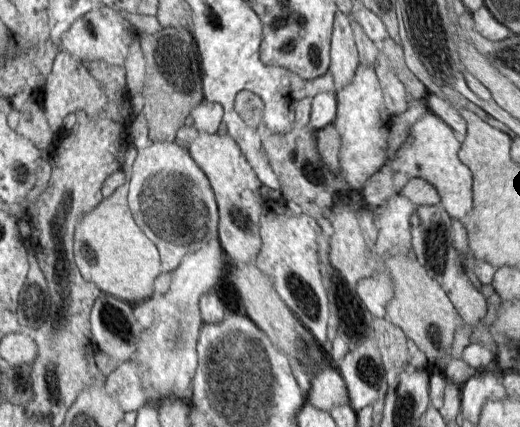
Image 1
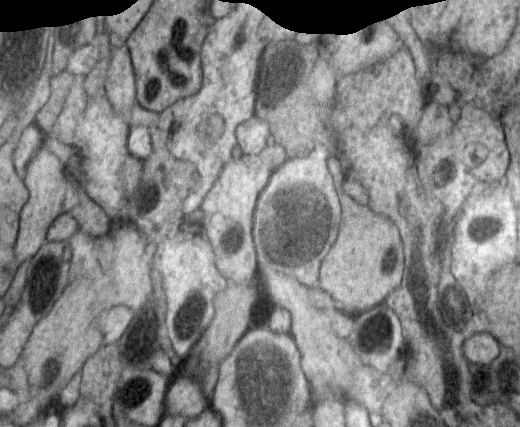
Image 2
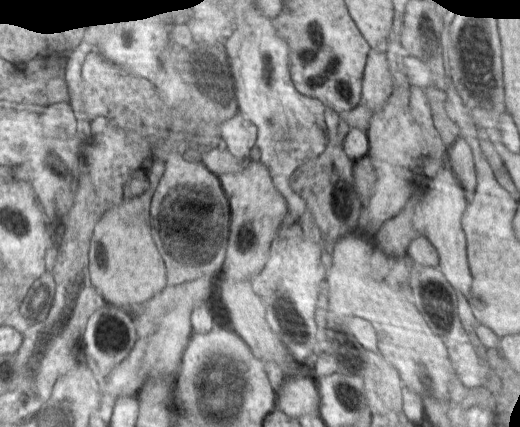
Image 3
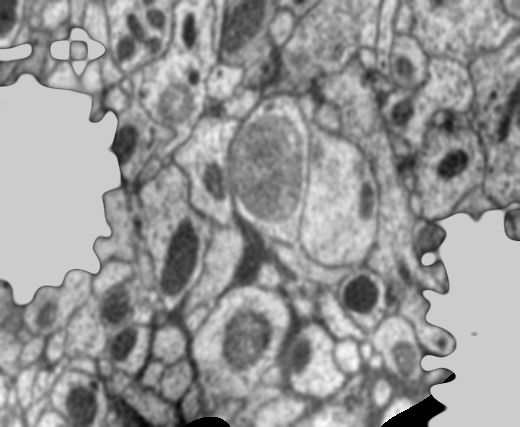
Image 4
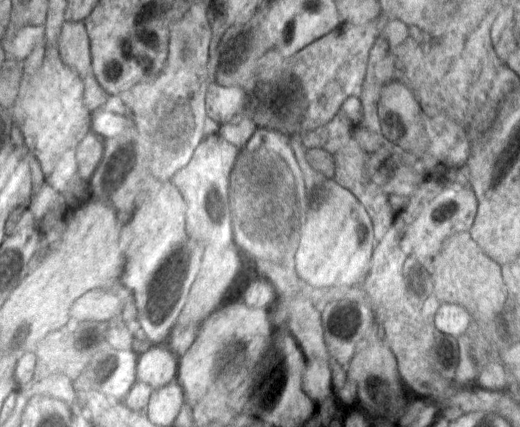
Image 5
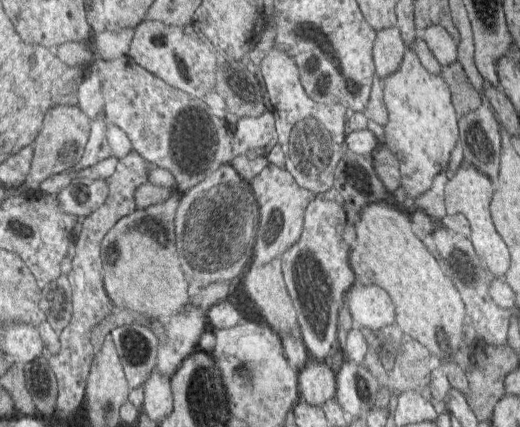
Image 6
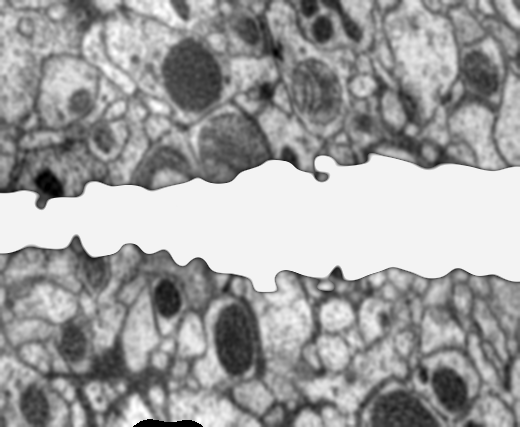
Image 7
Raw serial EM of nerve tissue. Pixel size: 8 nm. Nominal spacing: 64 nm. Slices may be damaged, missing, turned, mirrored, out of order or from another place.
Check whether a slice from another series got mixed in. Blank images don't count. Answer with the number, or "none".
none

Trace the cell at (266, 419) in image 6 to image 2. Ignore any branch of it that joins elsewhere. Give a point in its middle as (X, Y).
(260, 392)

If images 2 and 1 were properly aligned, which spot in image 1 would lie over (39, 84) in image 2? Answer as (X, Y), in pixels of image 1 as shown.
(413, 53)

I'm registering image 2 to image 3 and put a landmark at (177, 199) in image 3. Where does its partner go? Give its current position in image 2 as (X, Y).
(312, 197)

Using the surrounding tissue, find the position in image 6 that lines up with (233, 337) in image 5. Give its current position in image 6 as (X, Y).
(246, 358)

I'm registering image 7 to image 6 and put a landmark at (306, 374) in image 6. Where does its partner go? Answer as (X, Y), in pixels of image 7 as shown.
(326, 310)

